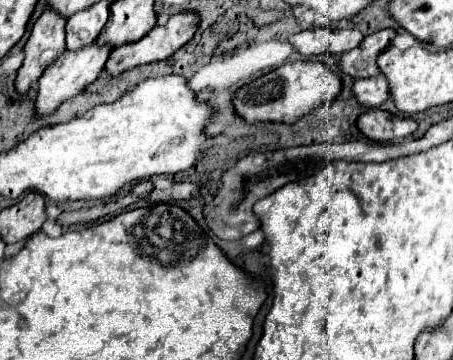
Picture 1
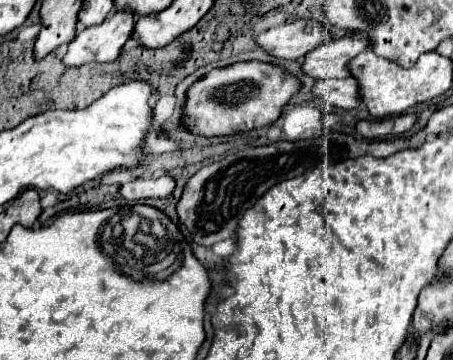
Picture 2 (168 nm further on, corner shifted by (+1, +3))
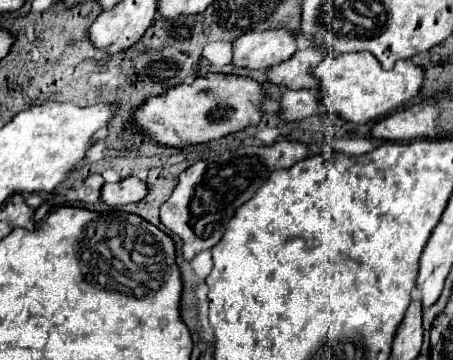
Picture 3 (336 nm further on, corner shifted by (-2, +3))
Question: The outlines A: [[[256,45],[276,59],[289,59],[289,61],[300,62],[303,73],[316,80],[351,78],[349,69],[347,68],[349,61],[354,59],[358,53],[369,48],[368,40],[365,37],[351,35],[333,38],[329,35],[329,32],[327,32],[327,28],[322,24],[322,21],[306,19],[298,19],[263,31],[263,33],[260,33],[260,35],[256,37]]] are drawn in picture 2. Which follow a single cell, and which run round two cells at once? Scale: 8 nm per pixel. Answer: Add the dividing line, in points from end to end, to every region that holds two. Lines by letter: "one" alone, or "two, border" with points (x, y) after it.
A: two, border (332, 37), (320, 42), (300, 61)

